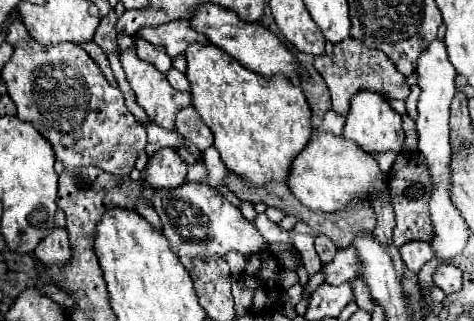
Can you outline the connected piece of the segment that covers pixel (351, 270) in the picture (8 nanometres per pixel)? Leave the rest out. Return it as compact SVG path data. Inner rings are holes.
M350 246L346 250L338 250L336 258L326 264L322 268L322 272L326 274L326 282L338 286L338 284L344 284L344 282L350 282L358 276L360 272L360 264L358 264L358 254L356 254L356 248Z

